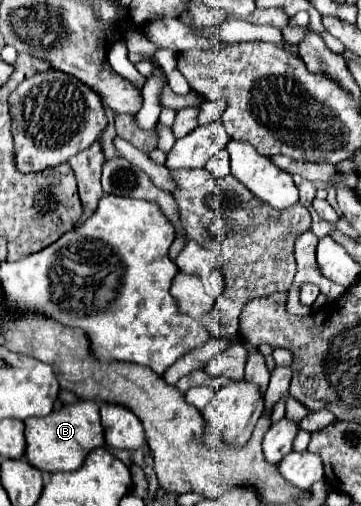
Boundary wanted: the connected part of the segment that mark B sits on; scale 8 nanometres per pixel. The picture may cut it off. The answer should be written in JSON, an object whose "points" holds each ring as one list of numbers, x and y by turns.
{"points":[[78,400,52,410,44,418,28,418,26,424,26,454,24,458,38,470,60,472,78,470,86,454,98,446,104,446,104,428,100,422,100,406,96,400]]}

